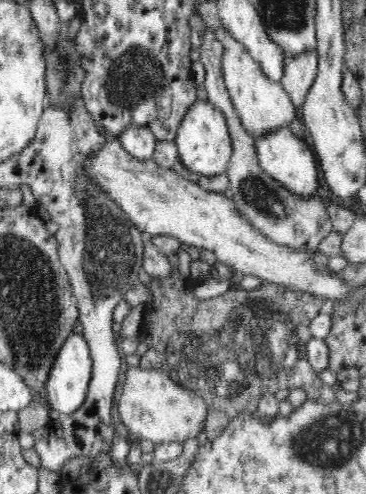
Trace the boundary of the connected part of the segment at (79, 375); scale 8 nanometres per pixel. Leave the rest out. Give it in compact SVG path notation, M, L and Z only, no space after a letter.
M81 333L69 334L55 355L51 368L48 368L47 379L44 382L44 394L49 406L58 412L58 417L74 414L81 406L89 388L91 366L89 346L84 336Z

